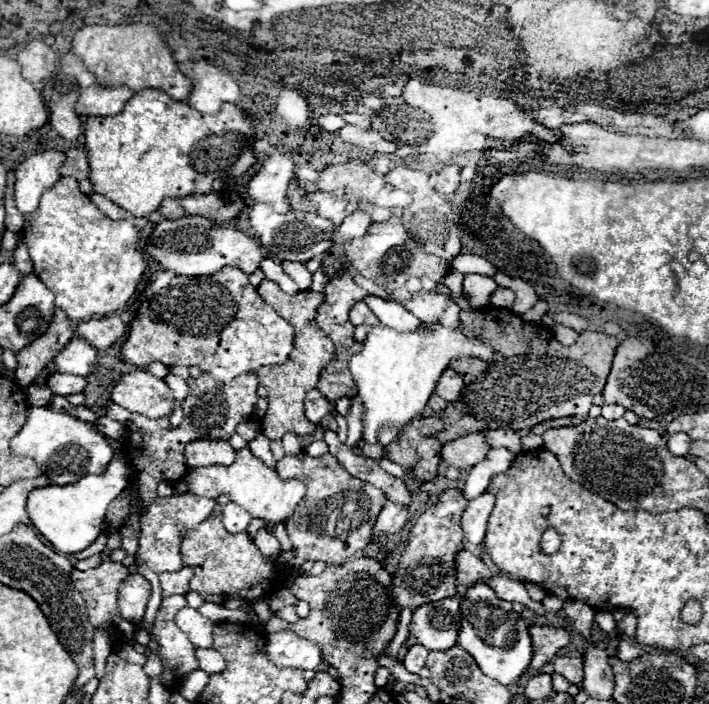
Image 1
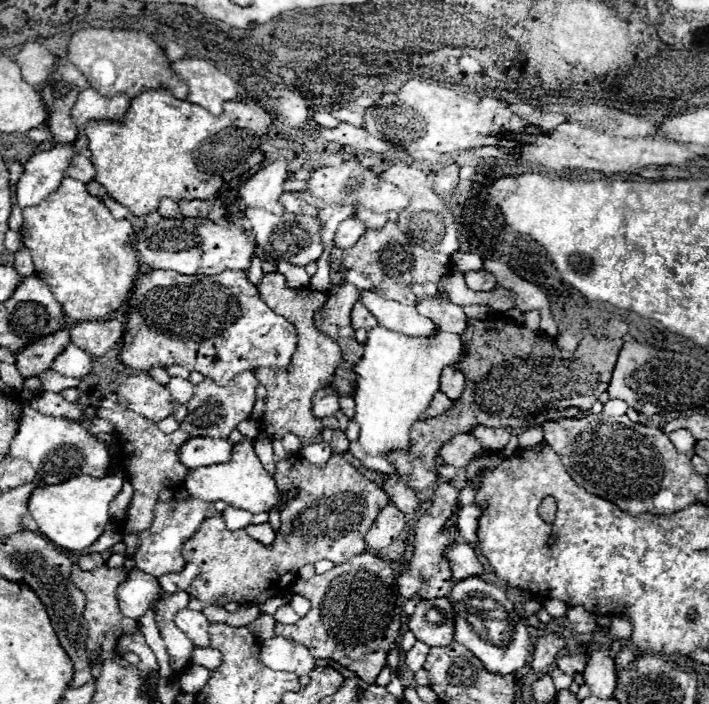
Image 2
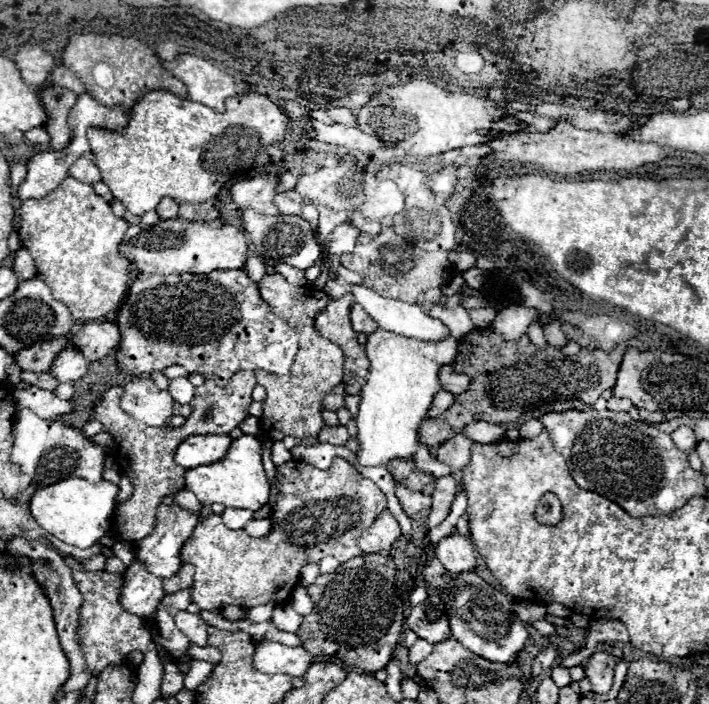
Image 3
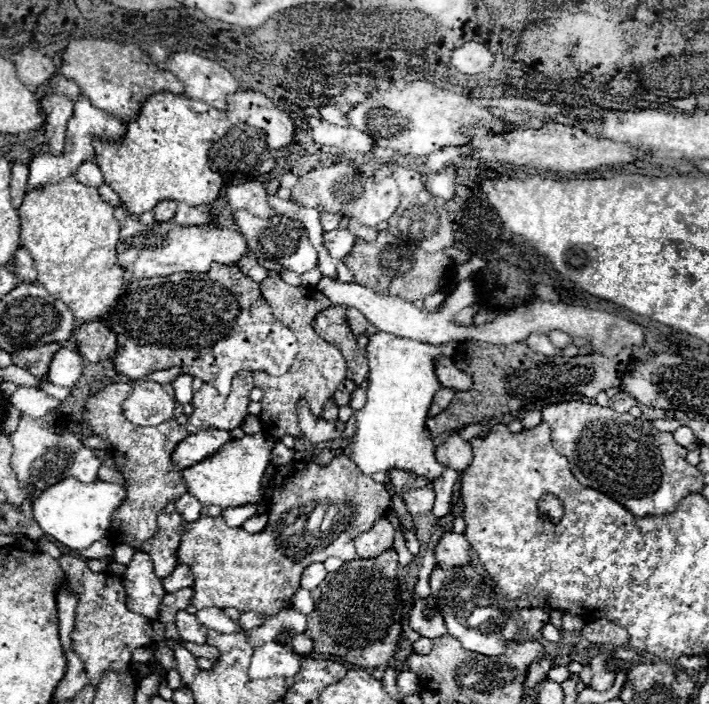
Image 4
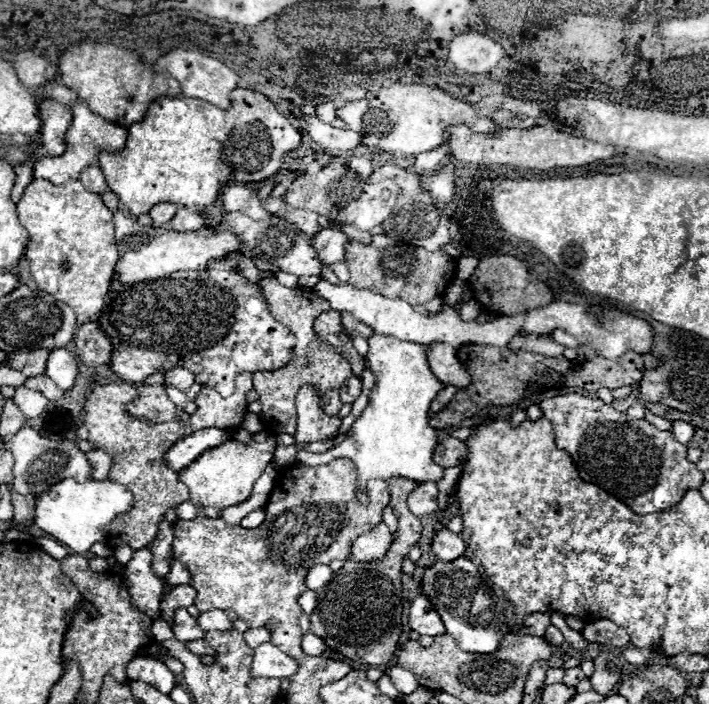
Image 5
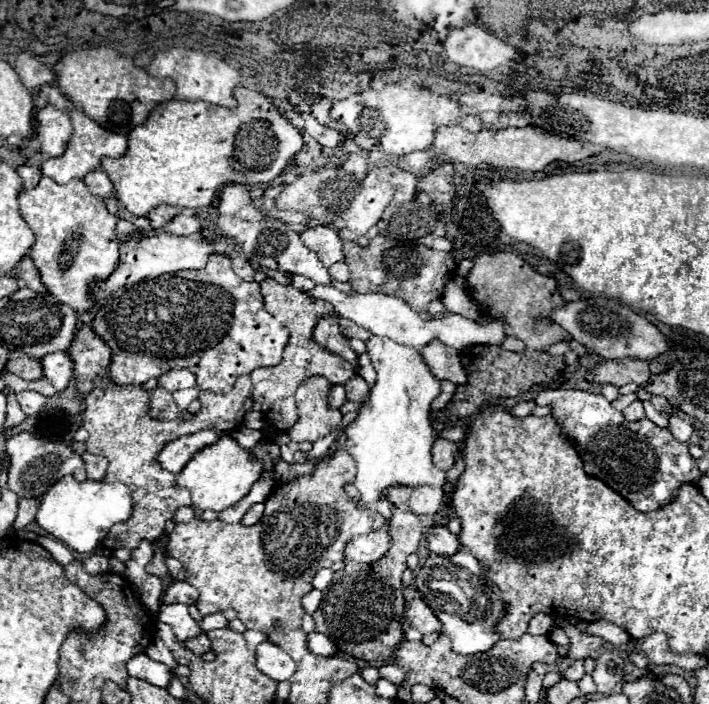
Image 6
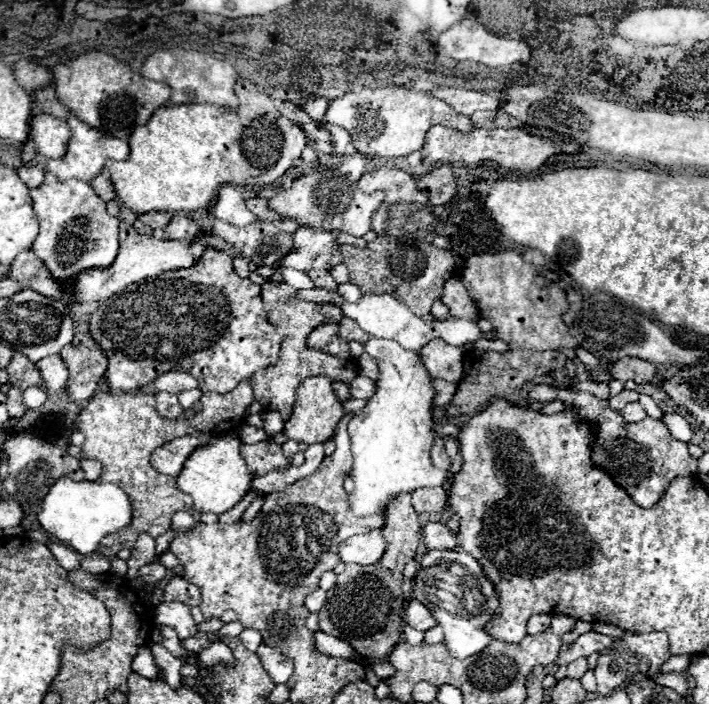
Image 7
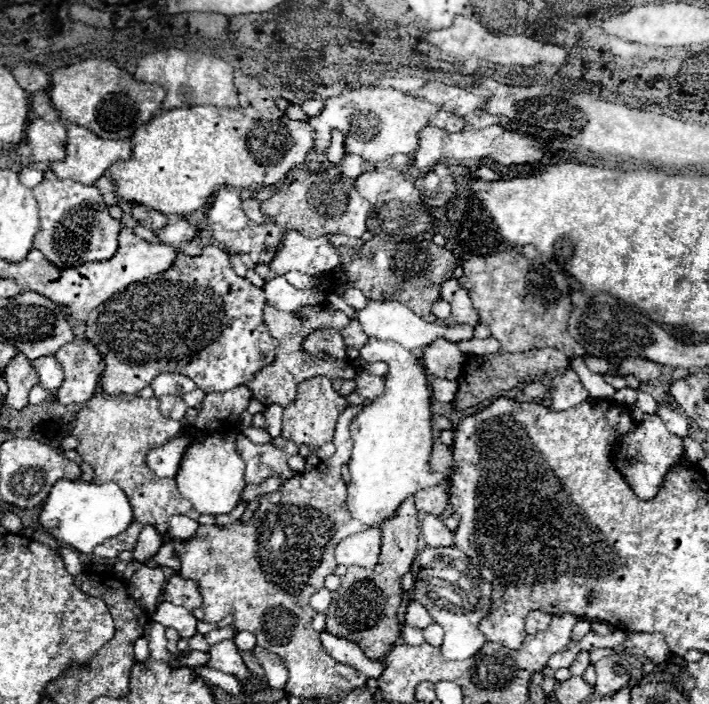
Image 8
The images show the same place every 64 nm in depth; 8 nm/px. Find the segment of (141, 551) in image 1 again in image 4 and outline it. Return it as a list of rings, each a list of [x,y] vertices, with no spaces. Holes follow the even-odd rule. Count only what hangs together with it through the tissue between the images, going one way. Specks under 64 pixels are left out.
[[[178,512],[158,514],[158,530],[156,534],[142,544],[142,552],[148,552],[154,564],[154,572],[158,578],[166,578],[176,568],[176,550],[182,534],[182,516]]]

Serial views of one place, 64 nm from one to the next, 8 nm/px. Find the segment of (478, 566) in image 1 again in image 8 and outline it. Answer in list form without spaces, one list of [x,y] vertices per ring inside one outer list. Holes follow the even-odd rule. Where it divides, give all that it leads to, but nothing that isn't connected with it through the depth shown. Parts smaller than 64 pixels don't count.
[[[432,514],[422,520],[422,536],[428,546],[454,546],[454,534],[444,526],[444,522]]]

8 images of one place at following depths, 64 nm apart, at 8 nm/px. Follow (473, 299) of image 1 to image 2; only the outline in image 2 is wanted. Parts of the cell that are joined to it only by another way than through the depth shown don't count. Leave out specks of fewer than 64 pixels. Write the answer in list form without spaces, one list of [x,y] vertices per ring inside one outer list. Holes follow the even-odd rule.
[[[485,270],[467,272],[464,278],[468,288],[474,291],[490,291],[497,286],[494,275]]]

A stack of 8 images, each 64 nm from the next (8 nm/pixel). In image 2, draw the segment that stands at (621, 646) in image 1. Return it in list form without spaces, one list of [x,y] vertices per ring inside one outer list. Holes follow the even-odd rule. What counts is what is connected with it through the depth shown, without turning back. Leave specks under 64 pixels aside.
[[[622,648],[622,650],[620,650],[618,654],[616,654],[616,657],[614,658],[616,674],[618,673],[618,671],[626,668],[626,666],[628,666],[628,664],[630,664],[630,662],[632,662],[632,660],[636,658],[636,656],[632,654],[632,652],[635,651],[628,650],[628,648]]]

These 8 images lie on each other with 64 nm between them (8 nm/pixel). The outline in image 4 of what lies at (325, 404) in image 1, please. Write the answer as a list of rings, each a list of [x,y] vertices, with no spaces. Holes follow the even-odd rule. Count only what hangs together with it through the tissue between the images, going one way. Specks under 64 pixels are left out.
[[[344,380],[338,388],[336,388],[336,392],[334,392],[334,400],[336,400],[336,404],[338,406],[346,406],[346,404],[350,404],[350,398],[352,398],[352,394],[354,394],[354,390],[356,390],[358,386],[352,382],[352,380]]]

